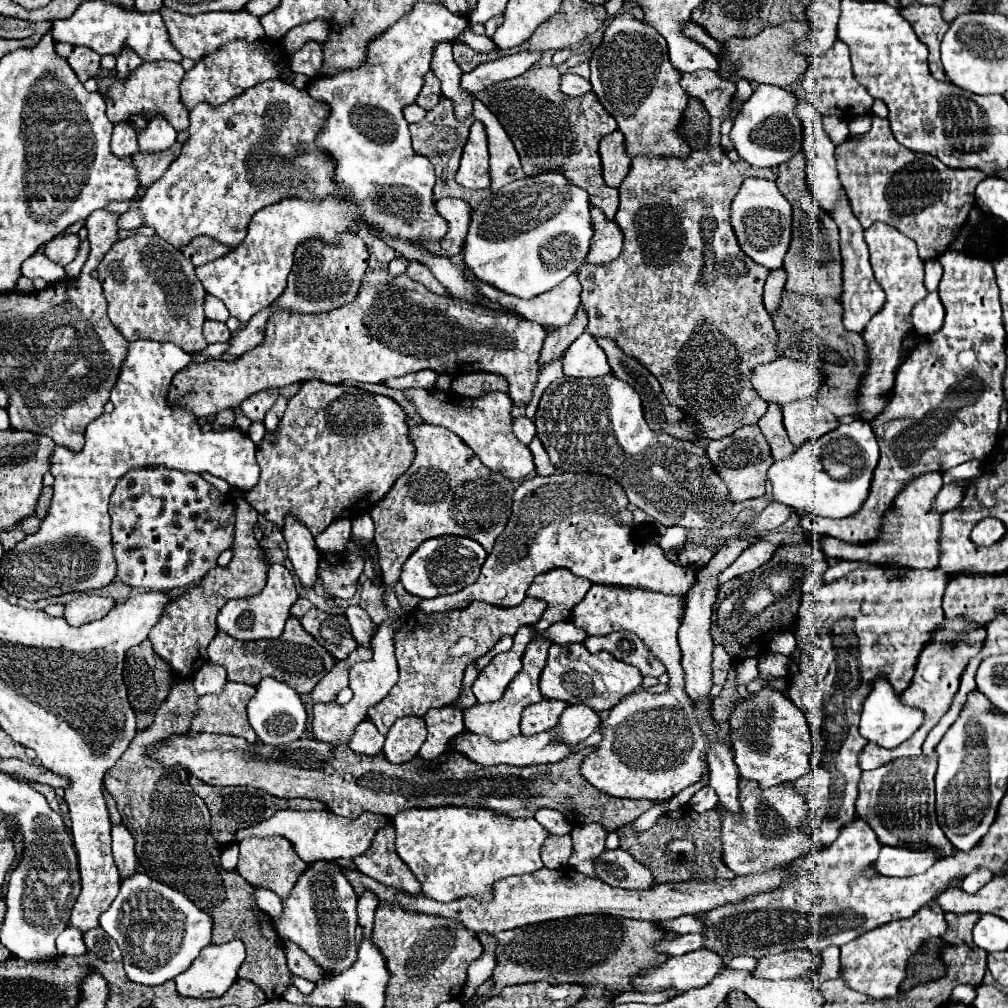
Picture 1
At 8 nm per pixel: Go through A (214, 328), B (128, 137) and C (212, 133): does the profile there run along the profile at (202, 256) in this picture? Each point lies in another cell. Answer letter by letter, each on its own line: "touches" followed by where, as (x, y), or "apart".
A: apart
B: apart
C: touches (207, 236)

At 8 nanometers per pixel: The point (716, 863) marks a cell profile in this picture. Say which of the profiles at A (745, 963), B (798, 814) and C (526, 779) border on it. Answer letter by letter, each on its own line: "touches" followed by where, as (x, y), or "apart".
A: apart
B: touches (722, 843)
C: touches (624, 824)

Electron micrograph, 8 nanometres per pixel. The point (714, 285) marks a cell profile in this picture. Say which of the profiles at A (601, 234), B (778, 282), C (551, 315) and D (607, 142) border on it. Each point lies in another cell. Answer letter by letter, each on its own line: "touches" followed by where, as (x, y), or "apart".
A: touches (618, 254)
B: touches (762, 294)
C: touches (580, 287)
D: touches (627, 174)

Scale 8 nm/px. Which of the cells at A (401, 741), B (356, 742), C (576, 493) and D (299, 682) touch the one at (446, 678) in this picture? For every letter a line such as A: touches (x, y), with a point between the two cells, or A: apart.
A: touches (400, 718)
B: touches (375, 726)
C: touches (469, 605)
D: apart

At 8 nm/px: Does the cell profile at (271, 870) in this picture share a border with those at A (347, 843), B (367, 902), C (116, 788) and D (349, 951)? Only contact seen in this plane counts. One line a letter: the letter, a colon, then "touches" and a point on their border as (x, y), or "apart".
A: touches (278, 836)
B: apart
C: touches (244, 878)
D: touches (294, 884)

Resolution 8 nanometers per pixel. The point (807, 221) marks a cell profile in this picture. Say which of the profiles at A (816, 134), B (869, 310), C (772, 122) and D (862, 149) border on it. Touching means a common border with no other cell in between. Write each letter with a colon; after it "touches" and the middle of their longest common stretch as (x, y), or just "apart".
A: touches (809, 189)
B: touches (840, 255)
C: touches (790, 158)
D: apart

